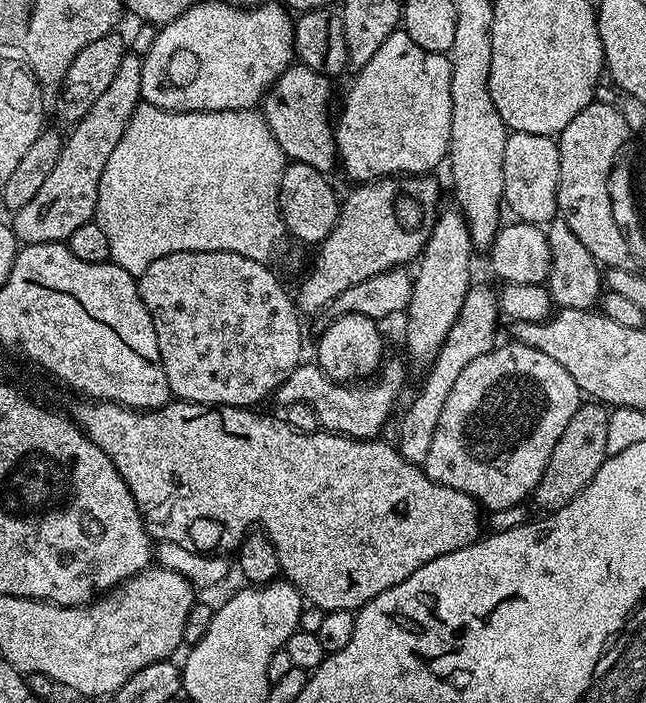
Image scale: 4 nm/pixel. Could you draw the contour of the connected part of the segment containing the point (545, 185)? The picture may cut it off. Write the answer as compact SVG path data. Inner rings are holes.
M509 131L506 158L502 166L504 175L504 204L517 221L547 226L557 219L558 170L560 146L551 136Z

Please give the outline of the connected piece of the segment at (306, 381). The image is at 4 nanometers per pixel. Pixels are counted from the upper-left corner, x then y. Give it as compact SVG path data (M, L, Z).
M385 359L378 375L371 382L337 382L325 376L324 371L315 363L304 362L282 382L274 393L274 400L281 406L310 406L310 410L314 410L318 418L320 428L325 432L337 432L339 436L352 436L356 440L371 440L383 433L380 431L404 388L405 361L401 360Z

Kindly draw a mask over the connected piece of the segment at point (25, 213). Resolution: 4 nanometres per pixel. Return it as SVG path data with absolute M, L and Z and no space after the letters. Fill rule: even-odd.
M125 54L118 74L110 82L110 87L102 93L102 98L90 106L90 110L67 133L64 149L54 165L54 171L38 189L38 194L26 202L11 217L10 225L16 239L24 244L59 244L66 242L78 226L93 223L98 202L98 182L106 162L142 101L142 60L135 54Z

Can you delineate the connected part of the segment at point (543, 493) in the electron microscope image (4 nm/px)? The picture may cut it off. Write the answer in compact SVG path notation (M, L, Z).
M599 402L581 403L579 410L574 414L574 418L570 418L566 430L562 430L562 438L558 438L558 446L554 446L554 454L550 454L550 462L546 462L546 470L542 474L534 493L537 509L539 509L538 507L544 508L540 510L548 514L557 512L559 508L570 503L592 481L594 474L598 474L602 462L609 457L606 450L606 433L610 426L608 413L609 409Z

